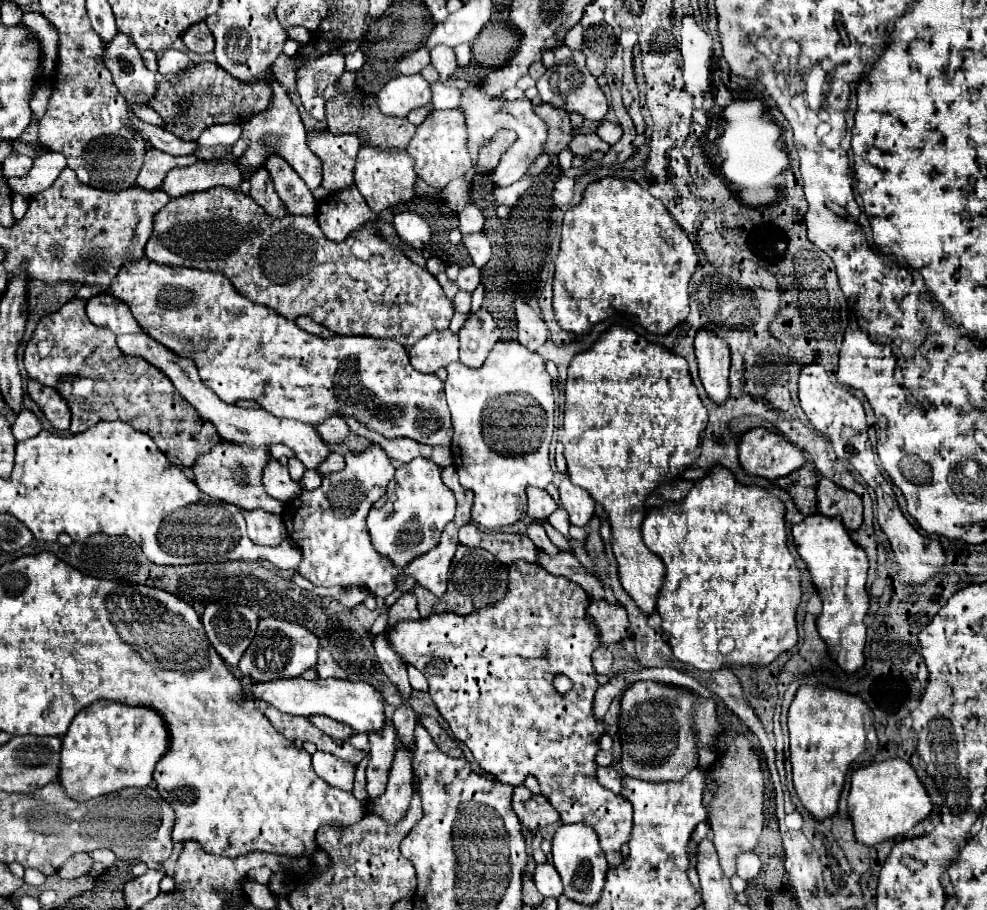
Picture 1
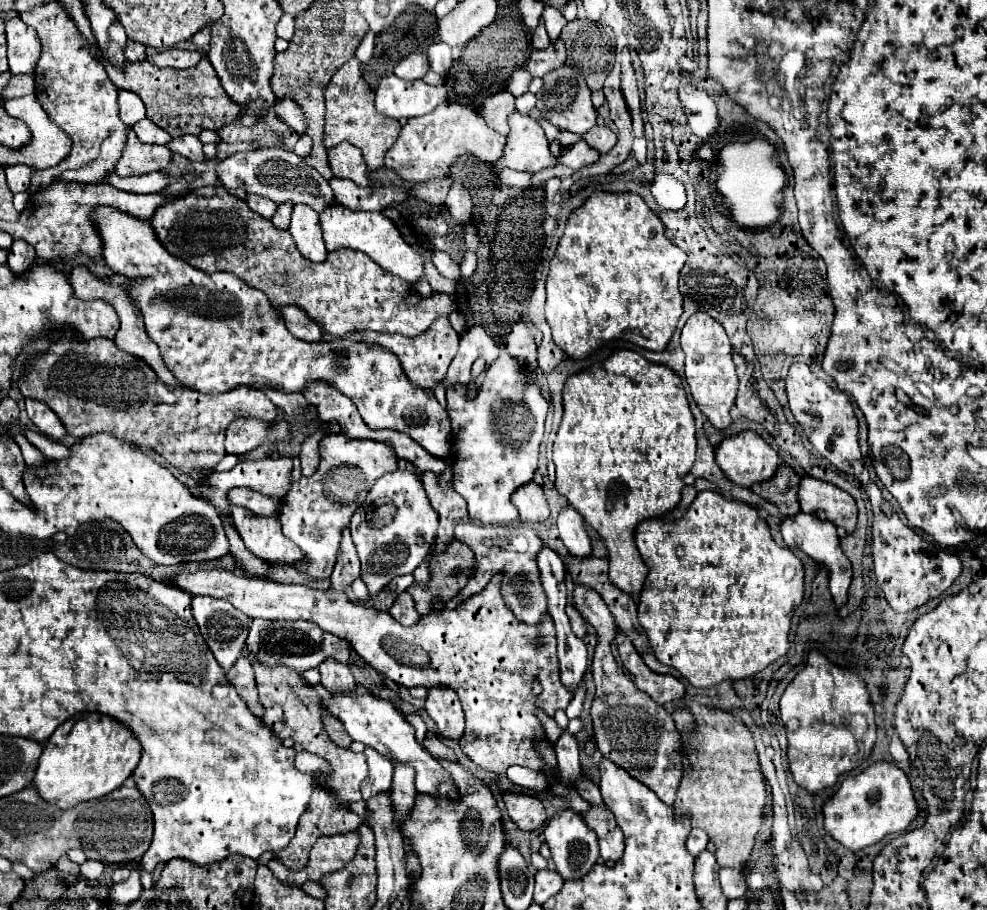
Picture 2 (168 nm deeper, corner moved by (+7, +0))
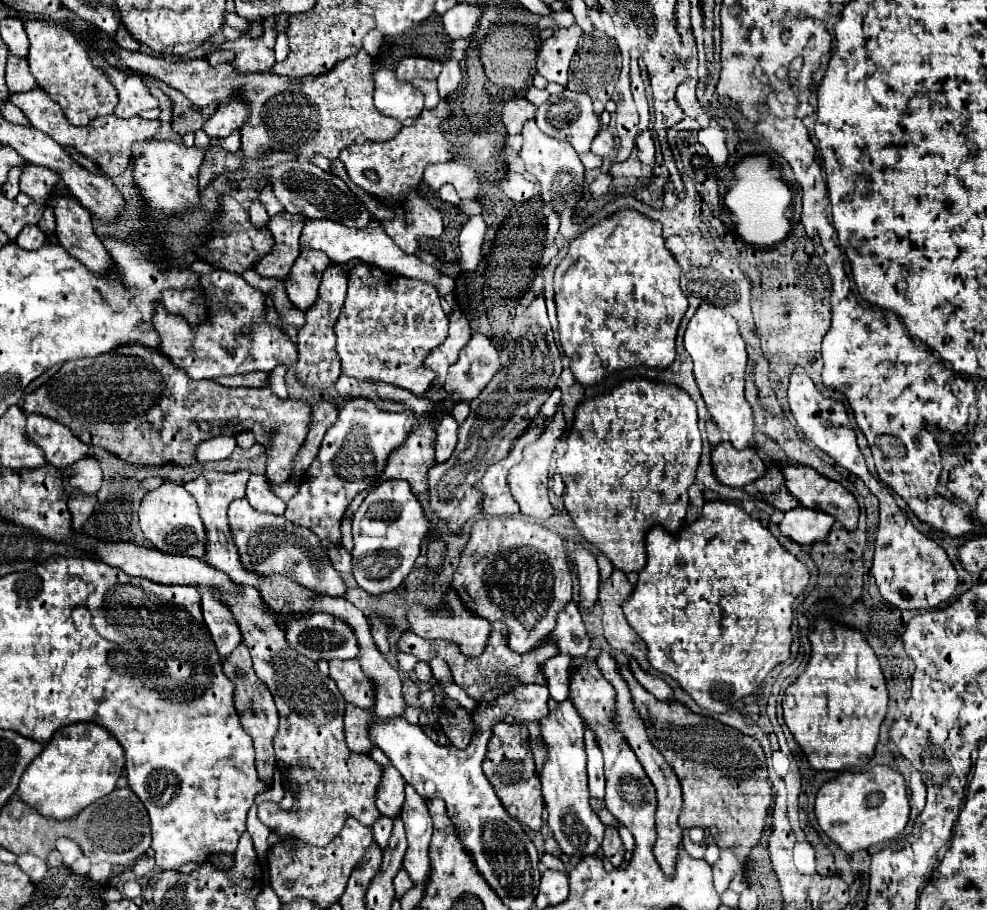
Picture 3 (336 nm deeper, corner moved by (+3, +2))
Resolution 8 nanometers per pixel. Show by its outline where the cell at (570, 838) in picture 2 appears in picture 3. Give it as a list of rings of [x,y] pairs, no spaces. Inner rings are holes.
[[[549,698],[549,714],[547,718],[539,720],[539,726],[541,726],[541,740],[547,748],[547,760],[539,778],[543,786],[545,808],[549,814],[549,828],[553,830],[555,840],[559,842],[561,850],[567,856],[577,860],[587,854],[595,854],[603,842],[605,826],[601,824],[599,816],[591,810],[589,804],[583,720],[569,700],[555,702],[553,698]]]

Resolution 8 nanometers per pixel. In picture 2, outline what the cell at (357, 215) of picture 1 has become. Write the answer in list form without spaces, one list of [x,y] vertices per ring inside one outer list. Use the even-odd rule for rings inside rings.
[[[335,204],[333,208],[325,208],[319,214],[323,240],[327,250],[339,250],[339,248],[353,248],[365,252],[373,262],[377,262],[387,272],[401,276],[403,280],[415,284],[423,276],[423,256],[415,246],[409,246],[403,238],[397,226],[383,214],[383,212],[353,212],[341,204]]]

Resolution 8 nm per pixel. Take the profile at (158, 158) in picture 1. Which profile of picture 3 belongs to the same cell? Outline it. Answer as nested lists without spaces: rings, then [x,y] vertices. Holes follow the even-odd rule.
[[[33,88],[29,92],[21,92],[21,94],[13,94],[11,96],[13,104],[17,108],[23,110],[23,114],[29,118],[29,122],[45,132],[47,136],[51,136],[55,142],[59,142],[63,148],[73,148],[77,150],[79,154],[87,156],[89,160],[95,162],[95,166],[105,174],[105,176],[119,176],[125,172],[125,168],[129,166],[129,160],[131,160],[131,146],[137,142],[137,140],[147,140],[151,138],[161,122],[159,120],[143,120],[141,116],[133,116],[133,118],[117,118],[115,114],[109,114],[109,116],[101,116],[101,118],[95,118],[93,122],[89,122],[89,126],[71,126],[67,122],[67,118],[63,116],[63,110],[57,106],[57,102],[53,102],[53,98],[49,98],[45,94],[45,90],[41,88]]]

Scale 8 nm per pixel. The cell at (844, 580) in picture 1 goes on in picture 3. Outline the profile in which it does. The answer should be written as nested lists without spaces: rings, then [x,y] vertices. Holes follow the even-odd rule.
[[[797,506],[785,512],[779,530],[783,536],[795,540],[797,544],[813,544],[817,540],[827,538],[833,522],[835,520],[825,512]]]

